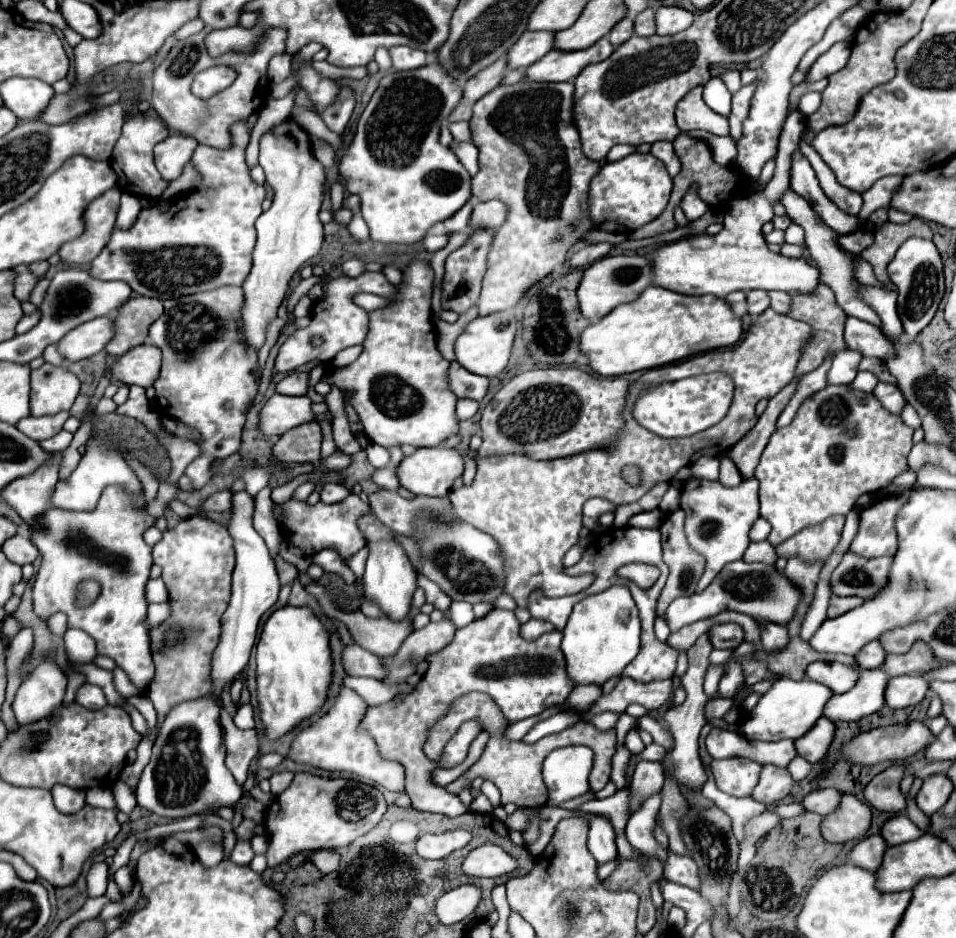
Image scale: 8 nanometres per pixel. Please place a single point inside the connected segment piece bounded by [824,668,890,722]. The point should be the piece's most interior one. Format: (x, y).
(867, 696)

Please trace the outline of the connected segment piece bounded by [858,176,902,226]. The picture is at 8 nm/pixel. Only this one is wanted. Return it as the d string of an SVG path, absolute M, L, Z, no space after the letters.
M884 176L880 178L870 190L866 190L862 194L864 198L864 208L860 210L860 216L858 216L858 222L864 226L866 224L866 218L878 210L878 208L888 208L890 206L890 200L892 200L892 194L896 192L896 188L902 184L902 176Z

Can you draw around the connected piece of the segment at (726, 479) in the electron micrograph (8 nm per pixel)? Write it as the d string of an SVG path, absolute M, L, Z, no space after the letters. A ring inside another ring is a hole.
M728 456L720 458L720 482L724 486L738 486L742 482L742 476L738 476L738 470L734 468L734 462Z

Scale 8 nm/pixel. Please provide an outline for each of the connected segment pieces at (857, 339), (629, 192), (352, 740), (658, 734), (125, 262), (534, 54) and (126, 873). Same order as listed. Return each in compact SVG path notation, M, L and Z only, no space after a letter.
M848 318L844 330L844 342L848 348L862 352L864 356L874 356L884 360L894 354L894 346L884 338L880 328L860 318Z
M634 152L616 162L602 162L602 168L590 180L588 188L588 212L592 228L588 228L582 234L582 238L586 238L586 234L594 230L622 232L622 234L638 230L640 226L652 222L664 212L670 200L670 192L672 192L672 180L668 176L668 170L664 162L654 158L652 154Z
M340 690L328 714L324 714L322 718L318 718L316 722L312 722L310 726L306 726L296 734L294 742L290 744L288 758L296 764L310 764L330 772L342 770L343 773L358 776L371 786L402 792L404 790L402 766L382 760L382 756L378 756L378 750L374 748L374 740L370 740L366 732L358 730L364 708L366 708L366 702L360 700L354 690Z
M644 715L639 718L640 728L649 732L653 738L653 742L663 746L667 751L672 750L674 741L670 731L660 725L657 721Z
M246 120L234 124L232 140L234 140L234 146L230 150L198 146L190 164L194 164L194 168L198 170L200 182L194 184L184 196L180 196L174 202L172 210L160 212L158 206L148 206L140 210L136 222L128 230L114 226L110 242L92 262L90 274L100 280L122 280L136 294L158 298L162 302L168 298L214 290L220 286L242 286L252 268L252 250L256 244L254 222L262 214L260 204L266 192L264 192L264 186L256 184L250 178L250 168L246 166L246 160L244 160L244 150L250 140L250 130L246 126Z
M526 30L520 40L508 52L510 68L528 68L554 48L554 32L530 32Z
M122 866L116 876L114 876L118 888L122 888L124 894L130 894L130 888L132 888L132 878L130 878L130 868L128 866Z

